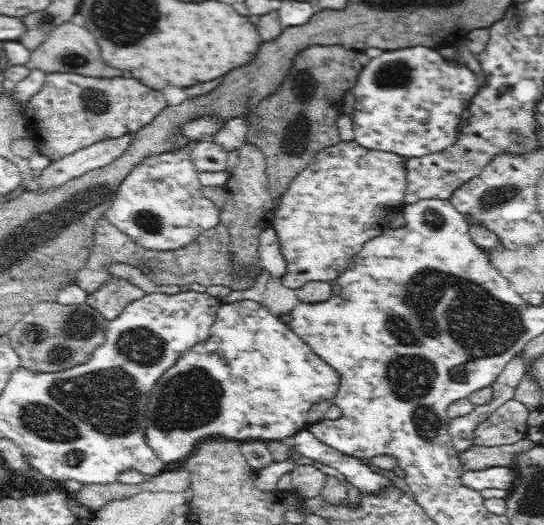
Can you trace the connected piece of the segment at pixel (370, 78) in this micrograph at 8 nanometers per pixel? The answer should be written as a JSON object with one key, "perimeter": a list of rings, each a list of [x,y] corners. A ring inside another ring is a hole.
{"perimeter":[[[406,47],[373,54],[364,61],[350,90],[356,98],[351,119],[355,141],[368,149],[387,151],[404,158],[422,158],[424,155],[440,153],[458,142],[460,123],[464,109],[469,109],[470,99],[479,94],[480,85],[475,83],[475,74],[466,64],[450,63],[442,54],[428,47]]]}

